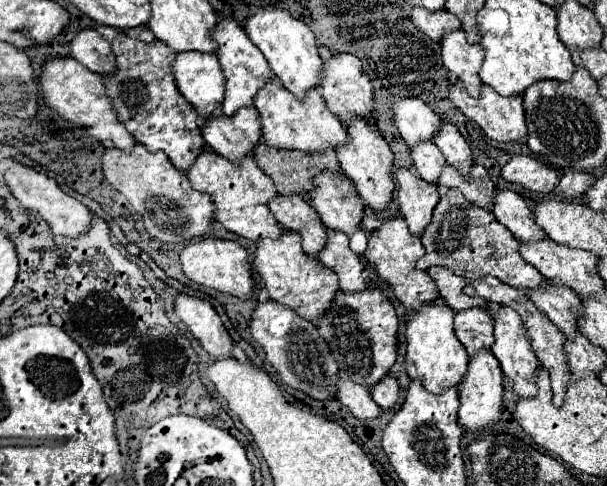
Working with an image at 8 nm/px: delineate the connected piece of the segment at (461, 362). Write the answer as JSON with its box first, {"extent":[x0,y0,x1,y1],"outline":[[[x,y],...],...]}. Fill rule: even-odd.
{"extent":[406,300,468,394],"outline":[[[442,300],[422,306],[418,312],[414,312],[414,316],[408,318],[406,372],[412,380],[420,380],[422,386],[426,386],[426,390],[432,394],[442,394],[442,390],[460,386],[466,374],[468,354],[464,346],[458,342],[452,322],[454,322],[454,312]]]}

